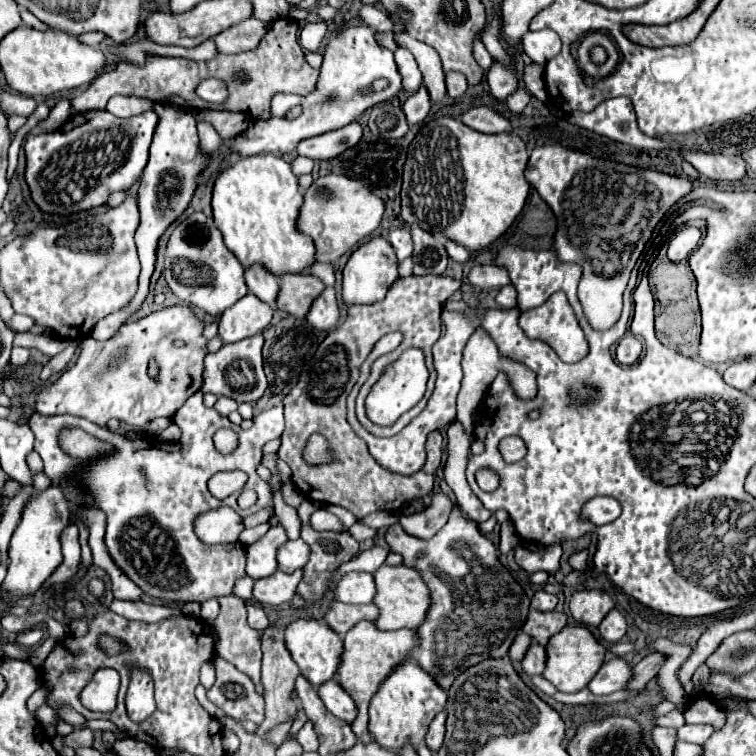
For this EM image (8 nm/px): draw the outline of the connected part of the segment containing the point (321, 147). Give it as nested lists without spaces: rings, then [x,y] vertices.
[[[351,122],[343,128],[337,128],[335,132],[299,142],[297,154],[307,156],[311,160],[331,160],[343,154],[347,148],[355,146],[361,140],[361,136],[363,136],[363,126],[359,122]]]

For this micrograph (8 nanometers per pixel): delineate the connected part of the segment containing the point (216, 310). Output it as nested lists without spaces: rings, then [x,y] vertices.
[[[193,212],[177,220],[177,226],[165,250],[165,280],[171,292],[183,304],[201,308],[211,316],[219,316],[225,308],[233,306],[239,298],[247,294],[243,274],[245,268],[225,248],[219,228],[215,226],[211,216],[205,216],[203,212]]]

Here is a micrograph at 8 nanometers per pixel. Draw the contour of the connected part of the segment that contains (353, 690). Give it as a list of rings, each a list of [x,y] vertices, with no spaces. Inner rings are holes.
[[[359,622],[353,626],[353,630],[349,630],[343,638],[345,642],[345,650],[343,650],[343,658],[341,658],[341,666],[339,672],[335,674],[335,678],[339,680],[339,684],[355,698],[357,706],[359,706],[359,716],[357,720],[351,724],[353,734],[363,742],[371,742],[371,734],[367,730],[367,708],[369,702],[373,698],[373,694],[379,690],[379,684],[405,660],[409,660],[409,652],[419,644],[419,636],[415,630],[395,630],[395,632],[381,632],[377,630],[377,626],[373,622]]]

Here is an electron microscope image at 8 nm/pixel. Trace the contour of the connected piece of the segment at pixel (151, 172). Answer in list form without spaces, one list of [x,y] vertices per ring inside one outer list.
[[[155,102],[153,104],[155,114],[159,116],[155,134],[153,134],[153,142],[151,142],[151,156],[149,156],[149,164],[143,172],[143,180],[139,186],[139,210],[141,210],[141,224],[137,228],[135,234],[135,244],[139,250],[139,260],[141,260],[141,276],[139,276],[139,292],[137,296],[131,300],[131,304],[127,304],[125,308],[121,308],[115,314],[109,314],[107,318],[99,320],[95,324],[95,328],[91,330],[91,336],[95,340],[107,340],[109,336],[113,336],[113,332],[119,330],[119,326],[125,324],[125,320],[139,310],[139,306],[143,304],[143,300],[147,298],[149,292],[149,280],[155,268],[155,250],[157,250],[157,240],[161,238],[161,234],[167,230],[167,226],[183,214],[183,210],[187,208],[195,188],[197,188],[197,180],[201,170],[207,166],[209,156],[205,156],[199,150],[199,142],[197,142],[197,128],[195,128],[195,118],[189,110],[183,110],[181,106],[175,104],[161,104]]]

